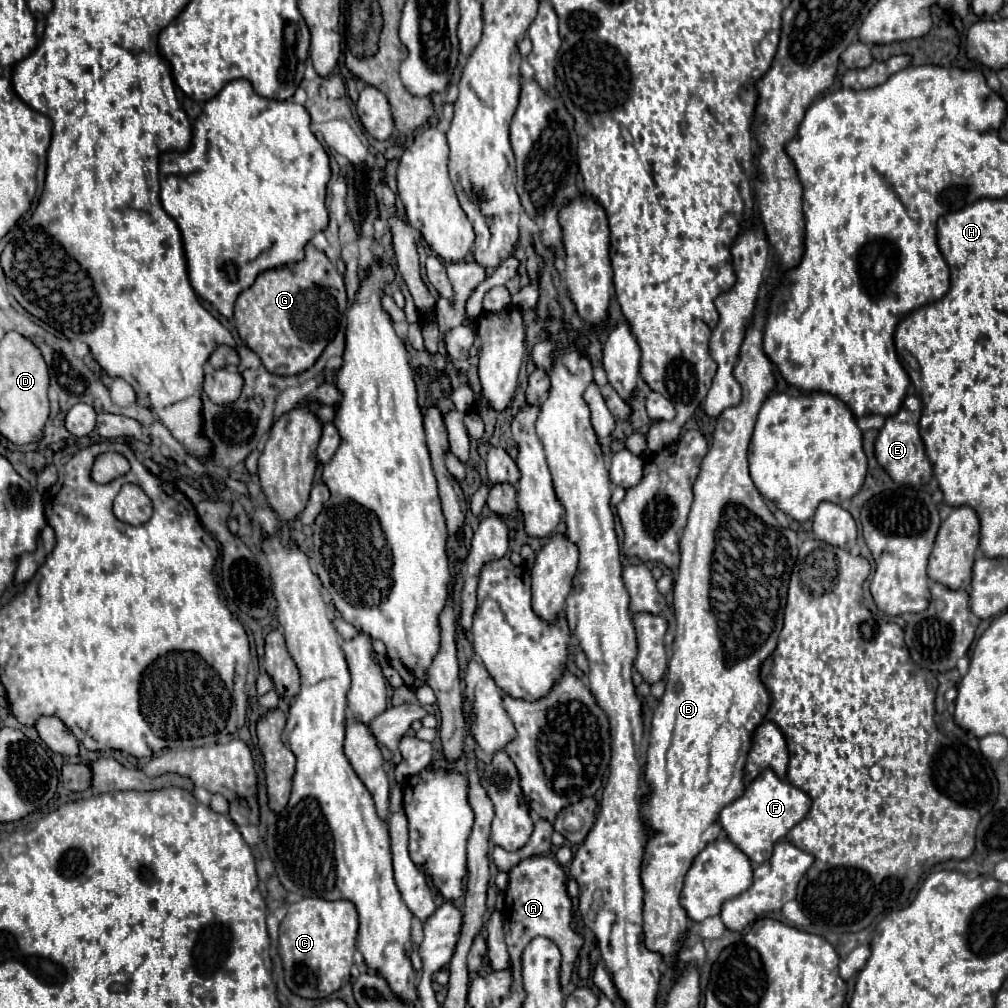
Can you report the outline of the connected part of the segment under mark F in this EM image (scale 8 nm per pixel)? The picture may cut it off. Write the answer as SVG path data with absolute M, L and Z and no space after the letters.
M763 770L743 792L743 796L739 796L735 802L731 802L729 806L725 806L719 814L719 824L721 828L727 832L727 838L755 864L763 864L767 862L767 858L771 858L771 850L775 846L777 840L781 840L795 824L799 824L805 814L811 808L811 798L807 798L807 794L795 786L791 786L785 780L779 780L773 770Z

